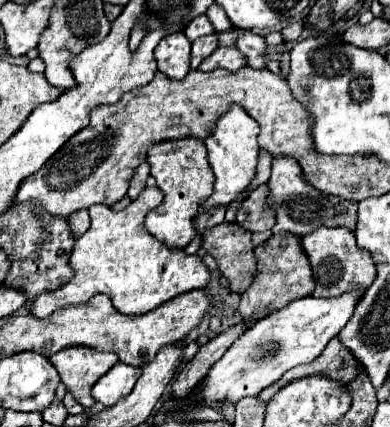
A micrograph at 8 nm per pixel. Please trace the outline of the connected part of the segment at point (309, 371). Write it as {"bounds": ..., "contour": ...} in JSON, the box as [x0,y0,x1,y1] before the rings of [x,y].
{"bounds":[257,336,365,402],"contour":[[[335,336],[335,338],[327,344],[325,352],[323,352],[317,360],[313,360],[311,364],[297,366],[297,368],[289,370],[277,384],[265,388],[265,392],[261,392],[257,398],[263,400],[263,402],[267,402],[267,400],[269,400],[277,390],[281,390],[285,384],[289,384],[289,382],[293,382],[293,380],[299,380],[299,378],[305,378],[305,376],[313,376],[313,374],[325,372],[325,374],[329,374],[329,376],[333,376],[333,378],[351,382],[351,380],[355,380],[363,370],[365,370],[365,368],[361,366],[361,362],[359,362],[359,360],[349,352],[349,348],[345,348],[345,346],[341,344],[341,340]]]}

